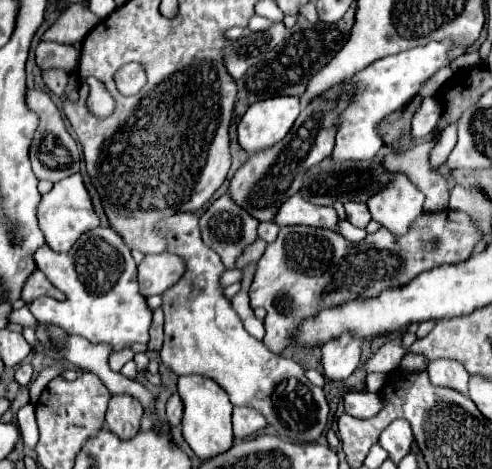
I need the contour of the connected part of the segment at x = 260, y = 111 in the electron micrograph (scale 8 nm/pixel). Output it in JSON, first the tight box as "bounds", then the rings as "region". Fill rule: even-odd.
{"bounds":[237,96,301,154],"region":[[[273,96],[251,104],[237,126],[241,148],[255,154],[273,146],[287,136],[299,112],[301,104],[297,96]]]}

